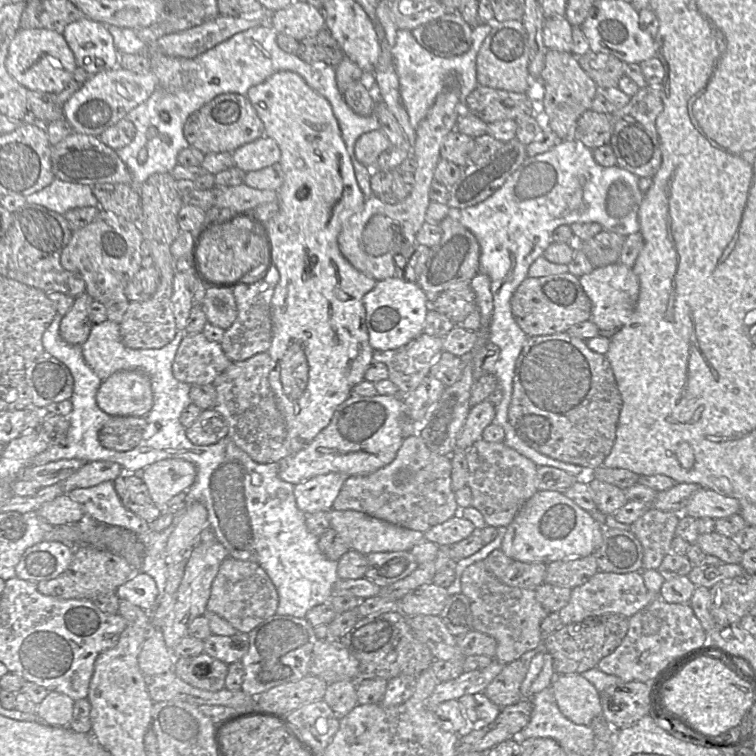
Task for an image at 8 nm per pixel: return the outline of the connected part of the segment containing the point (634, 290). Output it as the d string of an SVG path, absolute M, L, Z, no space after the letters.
M621 263L595 267L590 273L580 276L579 281L591 301L590 321L598 327L599 335L611 336L630 320L640 292L638 276L631 267Z

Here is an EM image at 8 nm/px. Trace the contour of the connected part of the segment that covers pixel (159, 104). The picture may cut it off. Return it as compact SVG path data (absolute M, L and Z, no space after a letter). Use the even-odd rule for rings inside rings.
M270 25L253 27L234 35L194 58L196 70L191 71L187 86L176 92L168 92L157 87L146 101L132 109L124 117L134 124L136 133L129 145L116 150L116 152L130 170L133 179L132 185L137 190L152 174L171 172L177 165L178 153L182 149L190 147L184 137L183 127L192 113L216 96L230 93L246 95L249 88L264 82L274 73L290 71L301 76L308 86L330 103L350 156L357 184L365 198L374 196L370 187L371 169L357 161L354 155L354 145L361 135L381 128L377 117L373 114L365 117L359 116L347 106L343 94L336 85L335 67L313 66L302 61L295 54L282 51L276 43L277 35ZM142 148L147 151L147 159L140 163L137 156Z

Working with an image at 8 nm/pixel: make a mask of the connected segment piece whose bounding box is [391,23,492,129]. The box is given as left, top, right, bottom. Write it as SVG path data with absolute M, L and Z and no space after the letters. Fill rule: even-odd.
M479 23L472 30L470 49L452 58L442 58L430 53L418 44L411 31L398 30L391 54L399 81L400 97L414 129L425 118L438 94L446 87L446 78L455 77L458 82L460 104L464 104L467 96L479 86L476 77L476 57L491 29L491 23Z

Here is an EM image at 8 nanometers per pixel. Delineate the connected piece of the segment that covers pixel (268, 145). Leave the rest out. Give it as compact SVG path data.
M261 137L234 150L232 157L234 167L248 173L277 164L281 152L272 138Z

